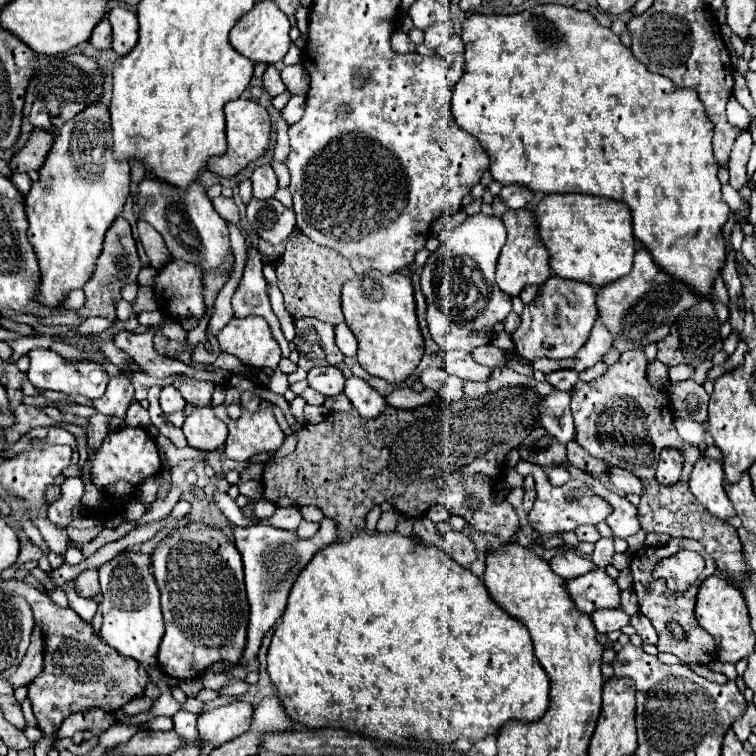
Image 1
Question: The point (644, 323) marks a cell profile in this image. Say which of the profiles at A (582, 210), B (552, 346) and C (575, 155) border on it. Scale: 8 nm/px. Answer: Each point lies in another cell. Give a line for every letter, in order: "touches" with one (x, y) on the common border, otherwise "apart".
A: touches (626, 274)
B: touches (596, 304)
C: touches (669, 273)

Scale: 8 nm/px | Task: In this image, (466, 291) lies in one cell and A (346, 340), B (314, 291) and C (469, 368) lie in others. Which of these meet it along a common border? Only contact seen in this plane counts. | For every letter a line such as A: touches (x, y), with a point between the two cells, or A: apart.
A: apart
B: apart
C: touches (458, 349)

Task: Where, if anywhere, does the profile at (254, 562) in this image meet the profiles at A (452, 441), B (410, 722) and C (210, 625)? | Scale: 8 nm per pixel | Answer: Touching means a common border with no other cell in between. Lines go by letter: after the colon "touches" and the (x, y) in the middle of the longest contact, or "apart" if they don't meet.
A: touches (335, 525)
B: touches (299, 573)
C: touches (246, 596)

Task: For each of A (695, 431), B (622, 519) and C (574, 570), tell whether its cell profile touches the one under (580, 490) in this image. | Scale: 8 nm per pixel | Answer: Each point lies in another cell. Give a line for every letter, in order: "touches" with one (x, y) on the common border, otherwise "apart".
A: apart
B: touches (597, 493)
C: apart

